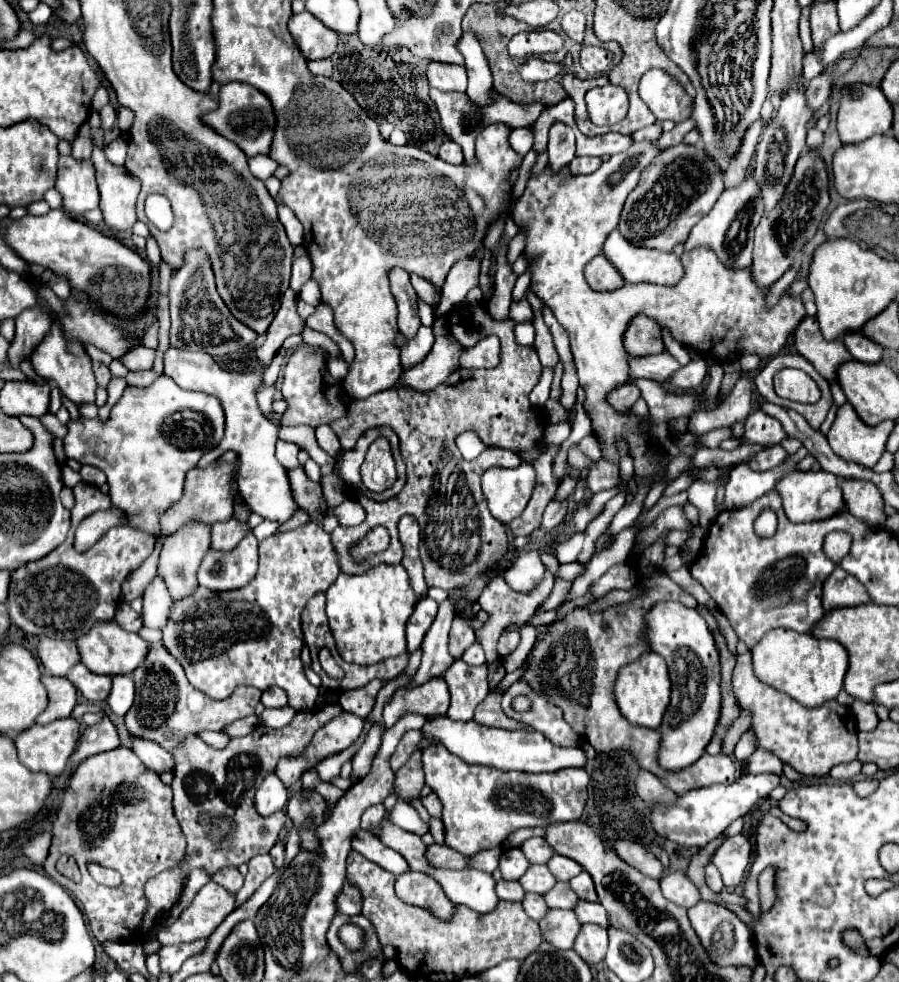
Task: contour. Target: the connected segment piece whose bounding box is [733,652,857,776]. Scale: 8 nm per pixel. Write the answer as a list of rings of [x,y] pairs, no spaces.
[[[743,654],[737,656],[737,664],[733,670],[733,690],[735,690],[735,700],[741,712],[751,712],[751,726],[749,730],[755,734],[757,740],[757,748],[763,748],[767,752],[773,752],[775,756],[781,758],[783,764],[793,766],[797,772],[801,772],[803,776],[825,776],[829,774],[829,770],[837,764],[843,762],[851,762],[857,758],[857,726],[855,726],[855,716],[851,712],[851,708],[841,706],[837,700],[825,702],[819,708],[805,708],[799,702],[795,702],[793,698],[787,698],[787,694],[773,690],[771,686],[761,684],[751,668],[751,654]]]

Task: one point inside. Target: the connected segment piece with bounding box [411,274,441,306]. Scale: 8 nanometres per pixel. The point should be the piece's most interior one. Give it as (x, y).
(427, 293)

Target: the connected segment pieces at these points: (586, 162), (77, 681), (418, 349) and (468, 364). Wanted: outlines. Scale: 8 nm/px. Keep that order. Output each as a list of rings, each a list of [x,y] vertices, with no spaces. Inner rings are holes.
[[[576,156],[572,162],[569,164],[572,174],[591,174],[599,166],[601,166],[602,160],[599,157],[590,157],[590,156]]]
[[[77,662],[69,674],[67,680],[89,700],[89,702],[103,702],[111,690],[111,678],[109,676],[99,676],[91,674],[81,662]]]
[[[421,326],[419,332],[417,332],[417,336],[415,336],[413,340],[409,340],[409,342],[401,348],[401,366],[409,368],[411,364],[419,364],[419,362],[427,356],[427,352],[431,352],[433,340],[435,340],[435,338],[433,338],[431,328]]]
[[[485,336],[461,354],[461,368],[493,368],[499,362],[499,338]]]

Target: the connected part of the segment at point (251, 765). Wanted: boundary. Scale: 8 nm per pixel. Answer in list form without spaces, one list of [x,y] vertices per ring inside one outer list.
[[[339,704],[313,708],[309,712],[297,712],[295,718],[283,728],[269,728],[259,724],[251,734],[233,738],[227,748],[217,750],[205,744],[199,736],[189,734],[171,754],[175,754],[173,770],[173,808],[179,820],[179,826],[187,838],[187,852],[179,866],[173,866],[167,872],[157,874],[145,884],[147,910],[139,926],[143,942],[157,936],[159,922],[167,910],[179,900],[187,874],[195,868],[215,874],[223,868],[237,868],[249,862],[257,854],[269,854],[277,842],[281,826],[287,822],[285,812],[275,812],[269,818],[263,818],[253,804],[253,796],[263,776],[273,772],[279,758],[291,758],[303,754],[307,742],[313,734],[323,728],[331,718],[337,718],[343,712]]]

